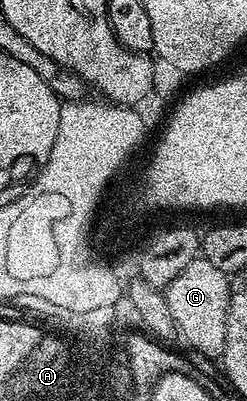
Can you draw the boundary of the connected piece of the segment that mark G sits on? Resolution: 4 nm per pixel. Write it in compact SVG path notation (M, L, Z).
M198 256L171 280L163 293L171 316L175 316L178 335L205 358L220 359L227 340L227 308L229 307L230 275L219 272L206 258Z

